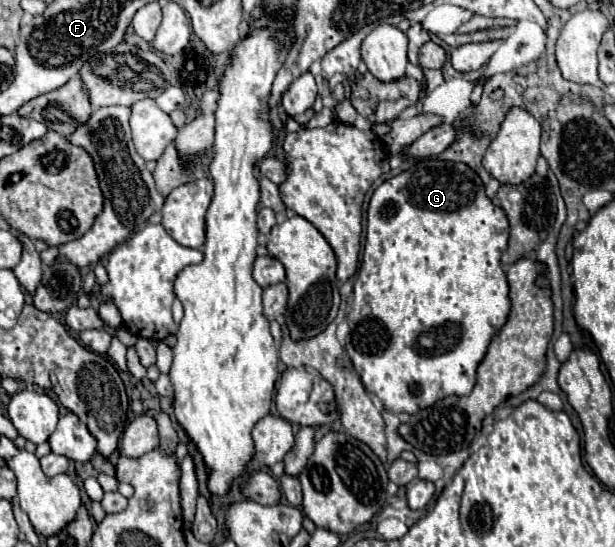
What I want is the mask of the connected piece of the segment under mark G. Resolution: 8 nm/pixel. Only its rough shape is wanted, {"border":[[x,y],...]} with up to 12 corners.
{"border":[[421,159],[371,197],[347,355],[391,413],[469,395],[509,221]]}

